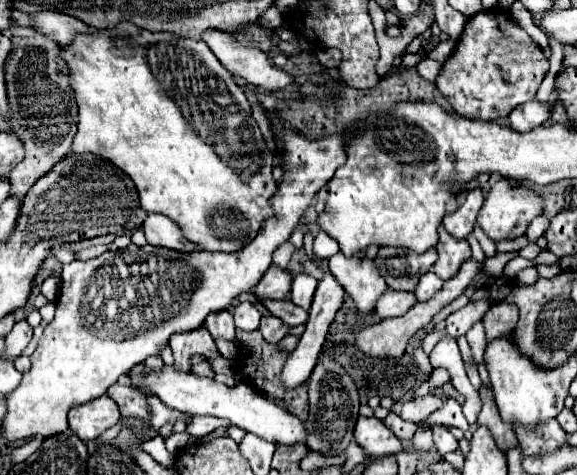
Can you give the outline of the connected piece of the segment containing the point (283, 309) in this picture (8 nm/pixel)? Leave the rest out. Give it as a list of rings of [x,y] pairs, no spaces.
[[[258,299],[258,301],[270,311],[270,315],[282,319],[290,327],[306,323],[306,319],[308,319],[308,313],[302,307],[294,305],[292,301],[272,301],[272,299]]]

